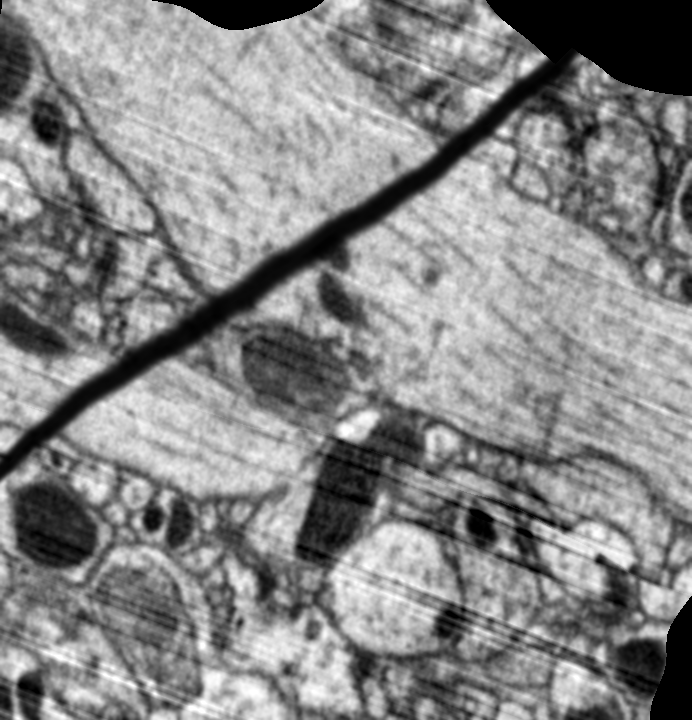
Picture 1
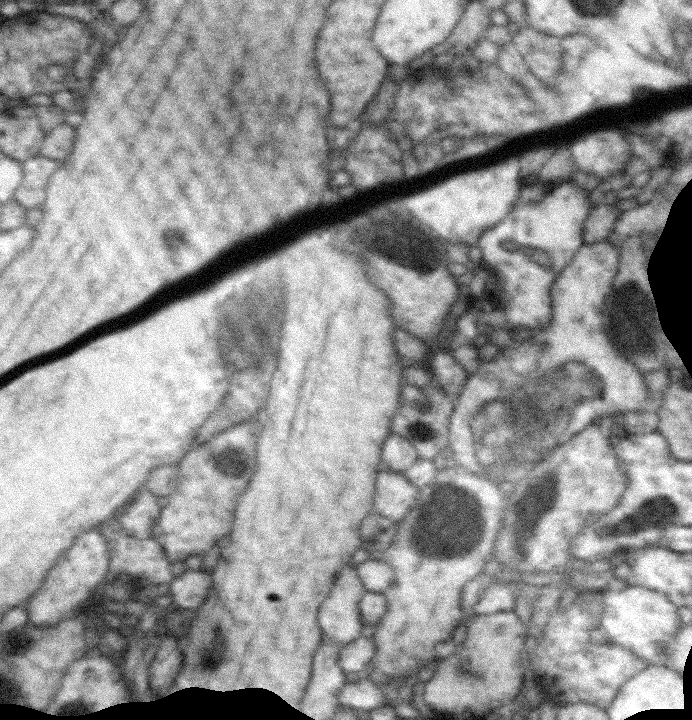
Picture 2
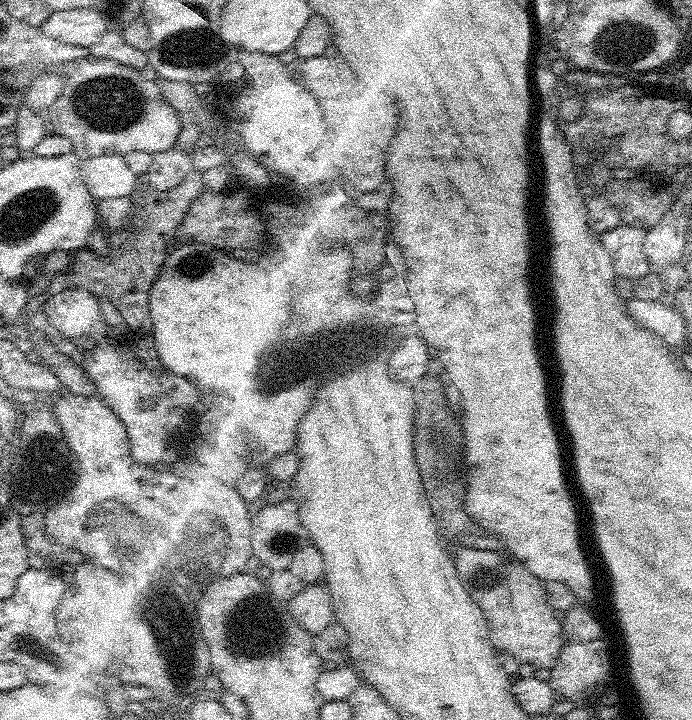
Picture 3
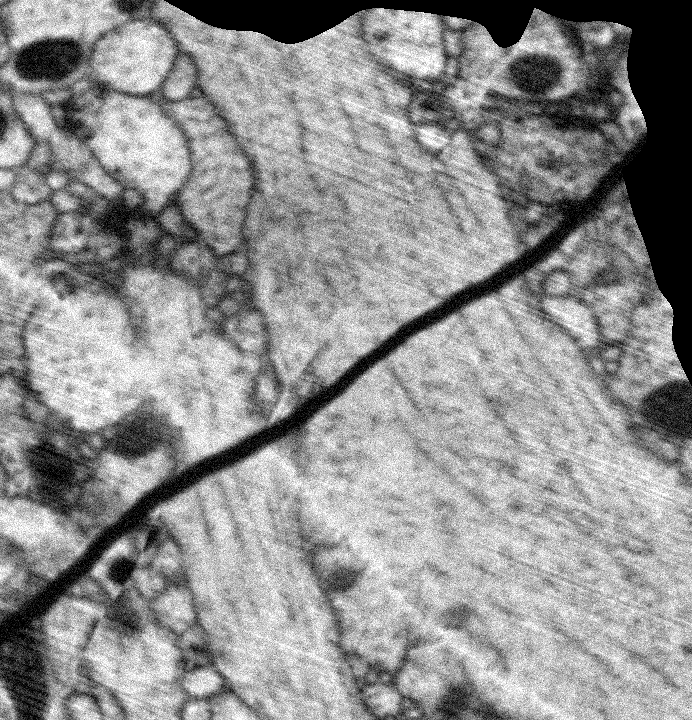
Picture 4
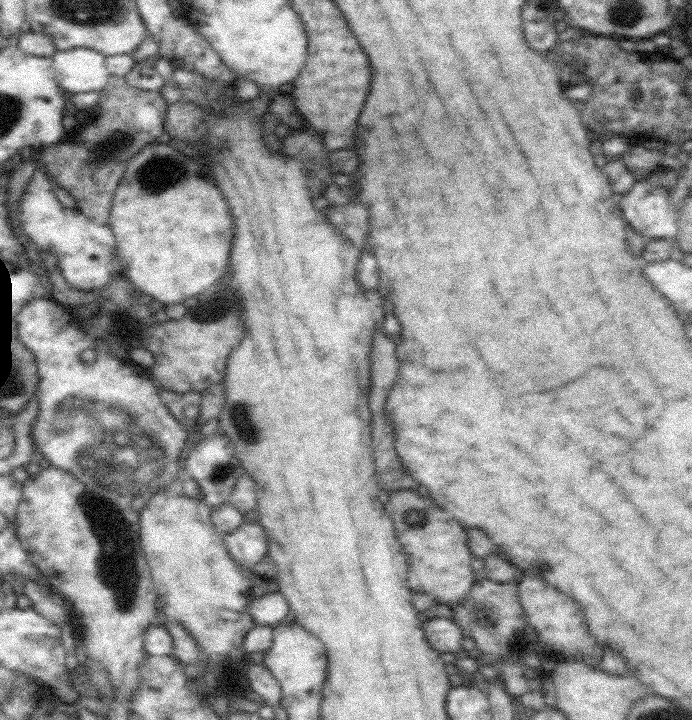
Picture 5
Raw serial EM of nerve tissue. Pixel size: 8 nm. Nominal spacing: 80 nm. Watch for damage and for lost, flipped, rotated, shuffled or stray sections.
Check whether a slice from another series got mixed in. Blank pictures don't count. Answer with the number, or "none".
none

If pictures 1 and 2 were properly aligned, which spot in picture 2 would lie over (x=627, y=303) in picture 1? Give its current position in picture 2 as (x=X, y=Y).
(x=161, y=40)

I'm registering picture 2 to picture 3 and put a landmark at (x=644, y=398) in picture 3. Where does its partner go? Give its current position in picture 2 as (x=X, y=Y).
(x=22, y=327)

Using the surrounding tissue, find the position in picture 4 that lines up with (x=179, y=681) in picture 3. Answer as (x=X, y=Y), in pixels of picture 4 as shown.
(x=25, y=706)

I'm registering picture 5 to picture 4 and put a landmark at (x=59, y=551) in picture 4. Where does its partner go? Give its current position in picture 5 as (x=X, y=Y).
(x=133, y=412)

